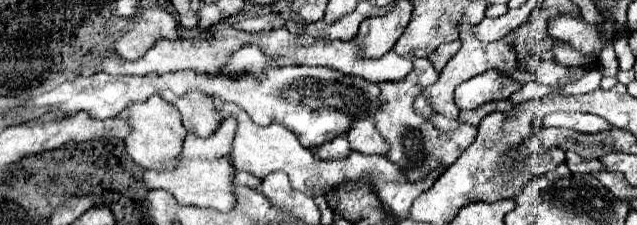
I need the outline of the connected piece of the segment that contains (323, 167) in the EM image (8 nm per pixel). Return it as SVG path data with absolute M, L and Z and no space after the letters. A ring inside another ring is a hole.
M221 105L219 107L221 117L225 119L227 115L237 115L239 127L237 127L237 137L233 143L233 165L237 171L247 171L253 173L255 177L263 179L267 177L271 171L283 171L289 175L293 189L303 191L305 195L317 197L317 195L325 195L327 191L335 189L337 185L341 185L343 181L365 181L371 183L375 177L379 177L385 183L405 183L407 177L405 173L399 169L399 165L391 163L385 155L363 155L359 151L351 151L345 159L319 159L315 157L313 149L307 149L299 143L299 139L295 137L295 133L291 133L287 127L283 125L255 125L247 113L243 113L243 109L239 109L237 105Z

